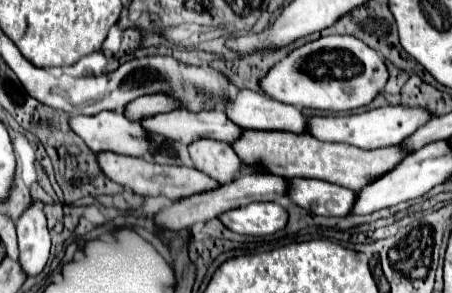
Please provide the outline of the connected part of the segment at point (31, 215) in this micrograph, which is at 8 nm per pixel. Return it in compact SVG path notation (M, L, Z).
M37 201L21 213L17 219L17 241L19 241L19 263L27 275L37 275L43 271L49 249L51 249L51 235L47 229L47 219Z

